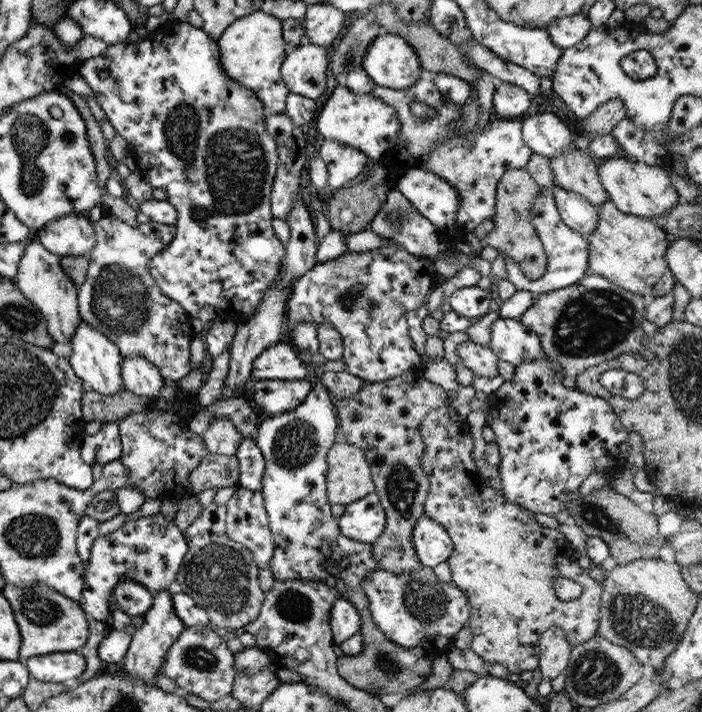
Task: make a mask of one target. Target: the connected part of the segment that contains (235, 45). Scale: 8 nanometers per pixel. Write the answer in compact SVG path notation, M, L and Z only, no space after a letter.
M258 10L234 20L217 43L224 74L252 90L267 114L285 114L286 99L291 92L281 76L281 66L289 50L282 37L281 20Z

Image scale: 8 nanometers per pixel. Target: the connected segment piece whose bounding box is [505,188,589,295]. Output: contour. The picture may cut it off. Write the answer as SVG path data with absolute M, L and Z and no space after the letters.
M540 188L540 193L532 201L532 209L530 209L529 216L532 218L536 234L542 241L542 247L544 247L546 257L548 257L545 273L536 280L528 279L516 262L506 258L506 274L508 274L506 278L516 286L518 291L528 290L528 292L536 295L558 290L581 281L586 276L586 270L589 268L588 240L579 232L572 230L562 220L558 207L556 207L556 199L554 199L552 188Z

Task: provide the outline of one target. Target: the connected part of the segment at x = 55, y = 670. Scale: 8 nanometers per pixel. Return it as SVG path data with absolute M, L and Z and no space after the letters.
M76 651L36 655L24 660L32 679L64 683L68 678L78 678L86 670L86 661Z

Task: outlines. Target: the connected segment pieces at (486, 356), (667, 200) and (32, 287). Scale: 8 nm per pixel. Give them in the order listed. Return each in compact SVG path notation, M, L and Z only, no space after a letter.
M468 340L458 345L456 354L466 367L480 378L494 378L499 375L499 359L488 346L478 345Z
M621 156L598 162L597 169L600 183L606 189L609 200L624 214L655 220L680 203L670 173L660 165L648 165Z
M40 242L26 243L26 250L20 258L17 275L14 278L20 292L28 298L44 315L49 336L56 344L68 344L80 320L77 300L77 285L64 272L60 264L60 255L54 254Z

